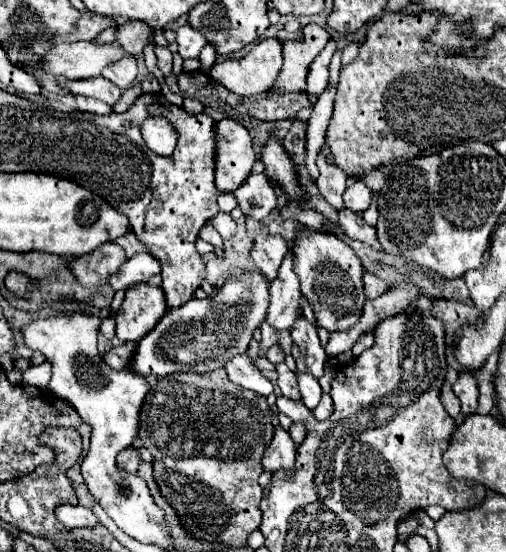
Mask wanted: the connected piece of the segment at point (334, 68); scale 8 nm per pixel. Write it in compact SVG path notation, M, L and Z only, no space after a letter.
M338 50L336 54L334 54L334 58L332 58L332 62L330 62L330 86L336 86L338 84L338 74L340 74L340 68L342 68L342 64L340 64L340 56L342 56L342 52Z

